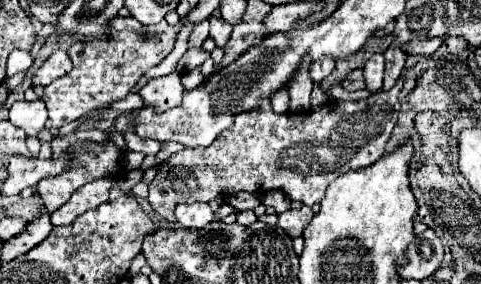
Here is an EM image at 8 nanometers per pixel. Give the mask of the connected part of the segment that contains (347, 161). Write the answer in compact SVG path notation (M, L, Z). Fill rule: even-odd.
M408 56L398 82L386 92L378 90L376 94L372 94L370 104L366 100L354 100L354 102L338 100L338 104L336 102L326 104L318 112L308 110L296 114L294 112L274 114L272 108L262 108L262 112L242 112L240 116L236 116L234 128L222 132L222 136L218 136L214 144L210 144L208 148L186 148L182 152L174 152L166 162L158 166L158 172L150 182L150 194L148 194L150 206L170 222L174 222L174 206L180 202L184 204L210 202L212 198L232 196L242 190L252 194L258 190L260 194L266 194L268 190L282 190L284 194L288 194L290 200L300 200L306 206L314 206L324 198L324 190L328 188L330 180L334 180L334 176L346 172L346 168L360 168L372 164L378 156L382 156L384 146L396 126L396 116L400 110L398 94L402 90L404 74L410 66L418 64L424 58L428 56ZM334 132L338 132L336 146L332 144Z

